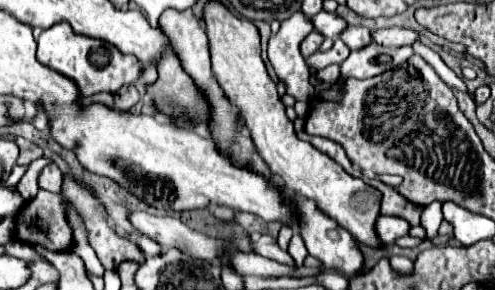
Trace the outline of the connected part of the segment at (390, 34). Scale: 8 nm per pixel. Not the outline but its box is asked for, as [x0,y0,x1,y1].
[372,28,418,46]

